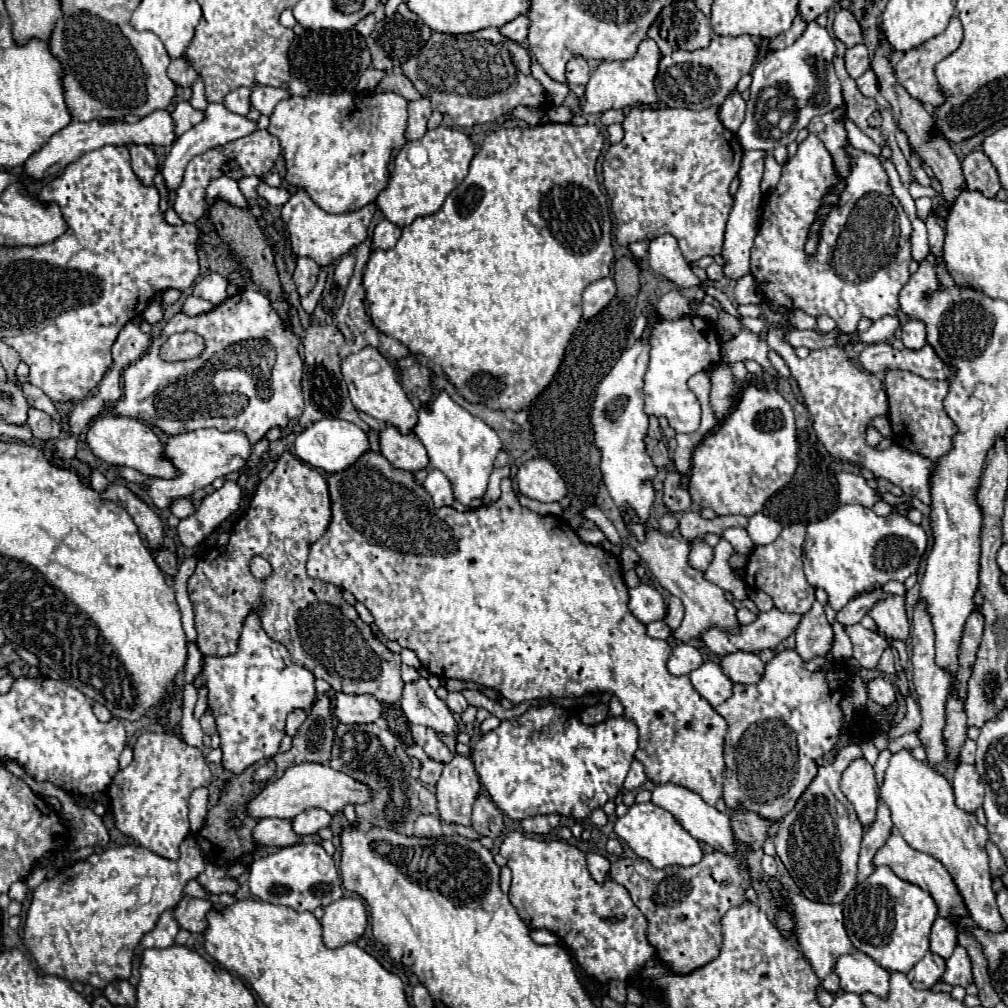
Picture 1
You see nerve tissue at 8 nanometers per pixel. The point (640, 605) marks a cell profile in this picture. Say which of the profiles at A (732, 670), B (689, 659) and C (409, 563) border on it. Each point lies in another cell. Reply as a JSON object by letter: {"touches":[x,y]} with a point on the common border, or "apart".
{"A":"apart","B":"apart","C":{"touches":[630,611]}}

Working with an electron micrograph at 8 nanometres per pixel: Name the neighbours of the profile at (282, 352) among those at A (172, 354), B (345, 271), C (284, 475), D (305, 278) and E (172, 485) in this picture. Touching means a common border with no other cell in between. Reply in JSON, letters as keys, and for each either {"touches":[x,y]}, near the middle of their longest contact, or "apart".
{"A":{"touches":[182,360]},"B":"apart","C":"apart","D":"apart","E":{"touches":[218,430]}}

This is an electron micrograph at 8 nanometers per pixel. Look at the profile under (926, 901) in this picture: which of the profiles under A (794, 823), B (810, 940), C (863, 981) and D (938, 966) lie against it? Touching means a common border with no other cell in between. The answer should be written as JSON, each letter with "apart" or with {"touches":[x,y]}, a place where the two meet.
{"A":{"touches":[849,892]},"B":{"touches":[845,927]},"C":{"touches":[872,959]},"D":{"touches":[917,962]}}

